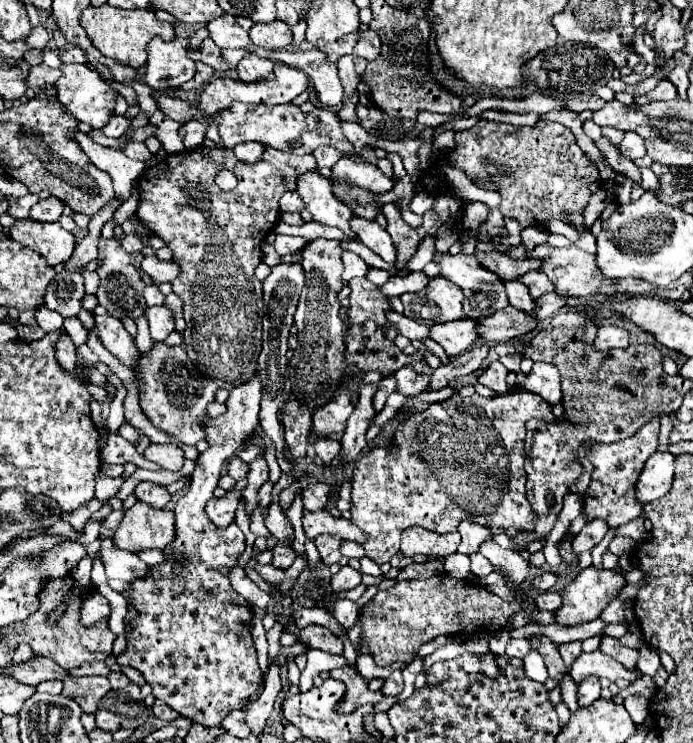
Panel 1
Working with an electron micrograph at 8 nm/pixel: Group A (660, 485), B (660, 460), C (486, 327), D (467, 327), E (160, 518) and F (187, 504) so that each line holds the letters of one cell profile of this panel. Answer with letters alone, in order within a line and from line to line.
A B
C
D
E
F

